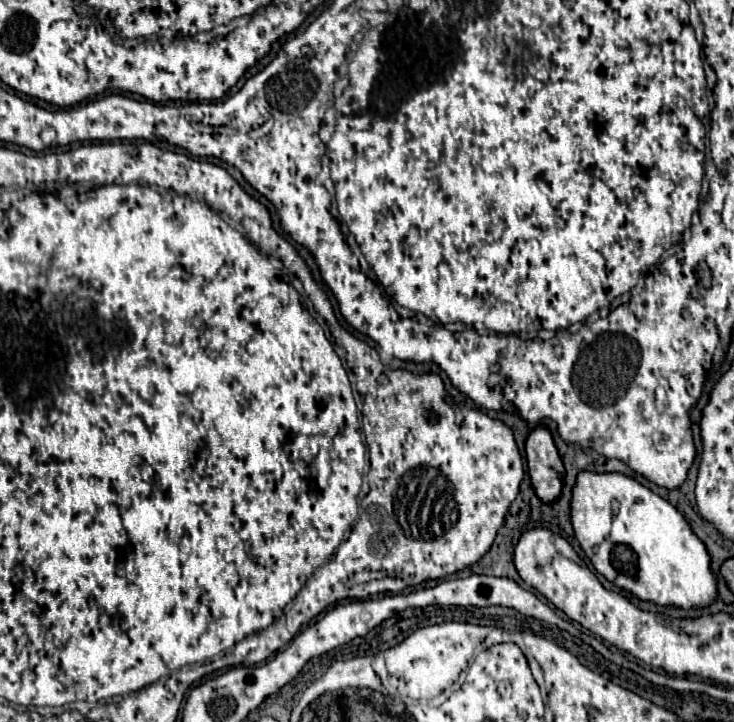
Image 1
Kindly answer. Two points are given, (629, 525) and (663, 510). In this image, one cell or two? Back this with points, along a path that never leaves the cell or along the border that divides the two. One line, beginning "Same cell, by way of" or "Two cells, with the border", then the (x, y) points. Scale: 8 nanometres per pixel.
Same cell, by way of (666, 514)

